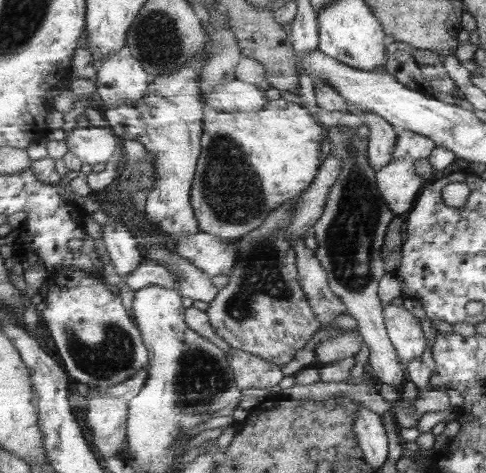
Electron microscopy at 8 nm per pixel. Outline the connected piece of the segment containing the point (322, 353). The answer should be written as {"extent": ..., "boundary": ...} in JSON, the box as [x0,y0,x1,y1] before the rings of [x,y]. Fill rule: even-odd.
{"extent":[314,331,365,364],"boundary":[[[344,331],[342,335],[321,340],[314,350],[316,361],[322,364],[333,364],[348,357],[354,357],[365,343],[363,336]]]}

